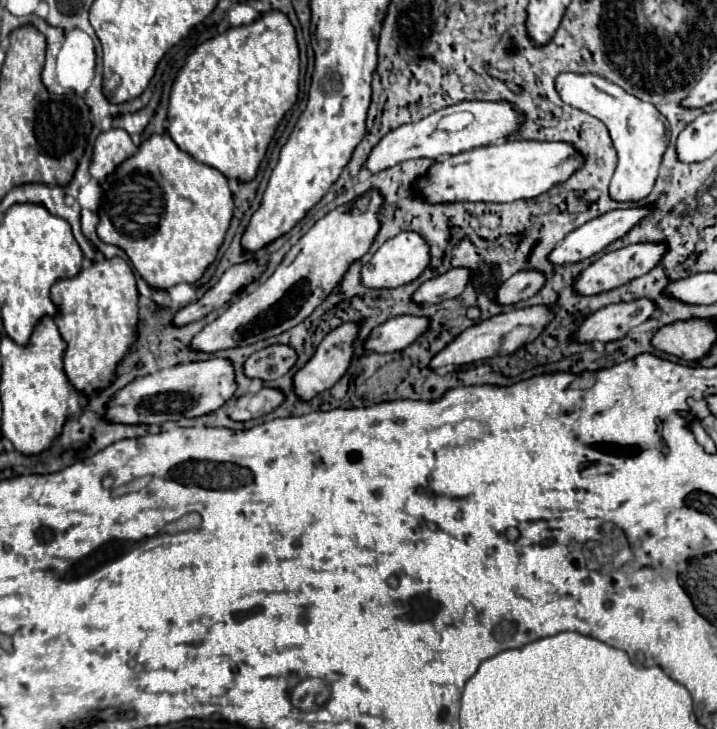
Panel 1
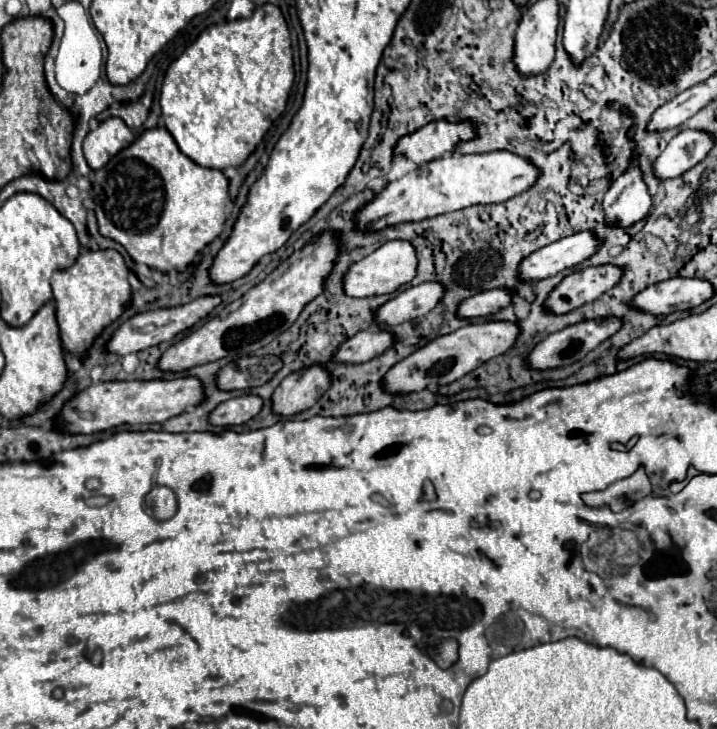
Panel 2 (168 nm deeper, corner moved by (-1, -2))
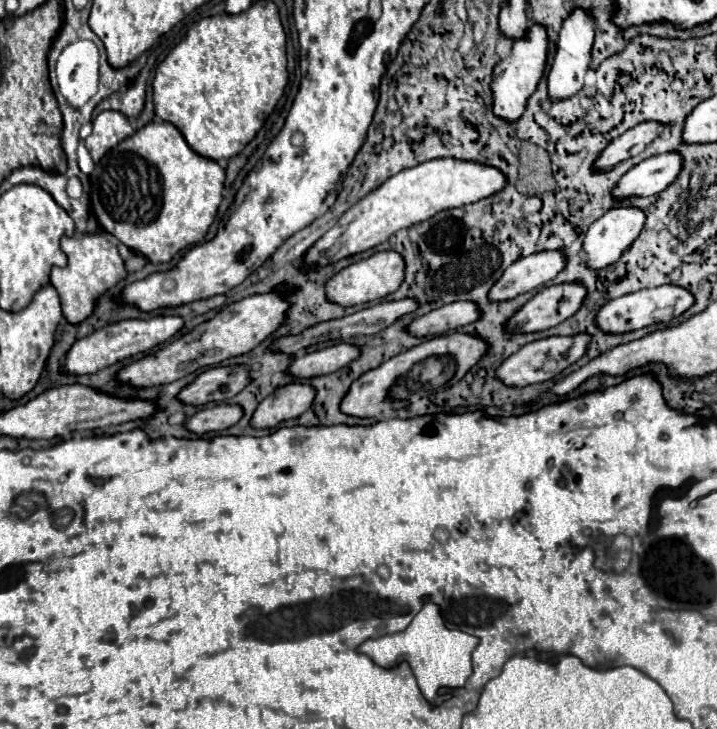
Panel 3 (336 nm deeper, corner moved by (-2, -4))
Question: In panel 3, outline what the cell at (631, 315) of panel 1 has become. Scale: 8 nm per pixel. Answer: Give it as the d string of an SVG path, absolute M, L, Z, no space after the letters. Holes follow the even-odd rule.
M577 333L577 335L567 335L567 337L545 337L545 339L533 341L525 347L521 347L509 359L505 359L503 365L497 369L497 377L509 387L525 387L531 383L549 381L555 375L559 375L563 369L567 369L569 365L579 361L585 355L589 343L591 343L589 333Z

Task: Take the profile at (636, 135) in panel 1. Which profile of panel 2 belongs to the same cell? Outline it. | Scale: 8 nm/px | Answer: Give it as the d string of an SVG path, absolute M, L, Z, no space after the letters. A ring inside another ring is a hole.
M636 161L628 167L624 175L612 181L610 189L604 195L602 207L606 225L624 229L650 213L652 197L646 189L646 183L642 181L642 173Z

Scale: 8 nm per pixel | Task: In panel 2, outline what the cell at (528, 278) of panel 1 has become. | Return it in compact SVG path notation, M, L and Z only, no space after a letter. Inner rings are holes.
M490 289L476 293L474 297L464 299L458 305L458 317L462 319L474 319L474 317L486 317L494 315L502 307L512 303L512 295L506 289Z

